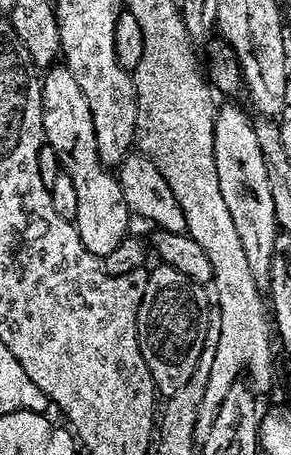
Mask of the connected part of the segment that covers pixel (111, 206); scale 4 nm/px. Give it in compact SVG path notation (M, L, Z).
M52 67L43 76L42 87L45 140L54 147L61 170L72 179L78 196L78 215L74 222L76 230L86 251L103 259L130 236L126 195L122 193L119 178L100 161L93 111L68 67Z

